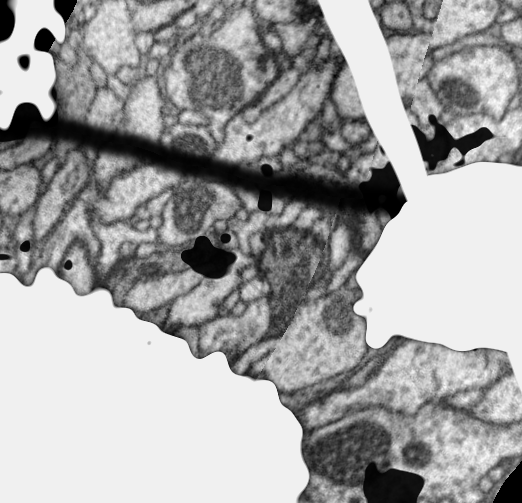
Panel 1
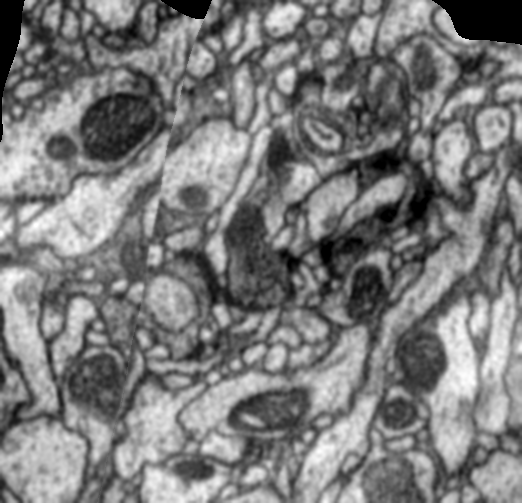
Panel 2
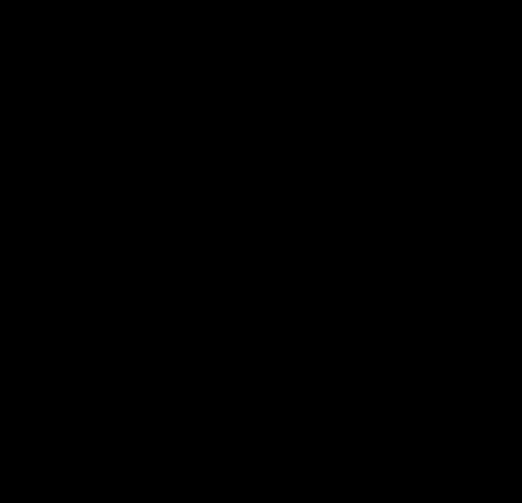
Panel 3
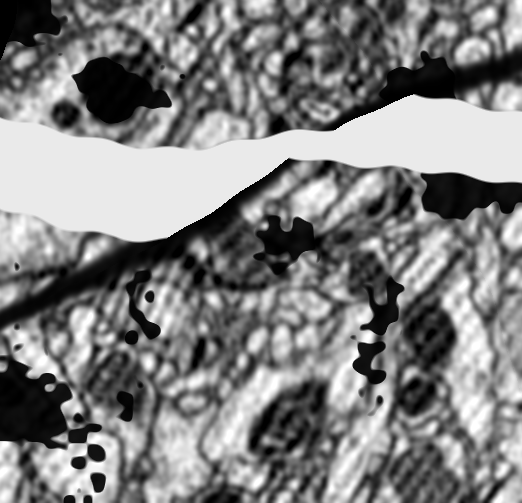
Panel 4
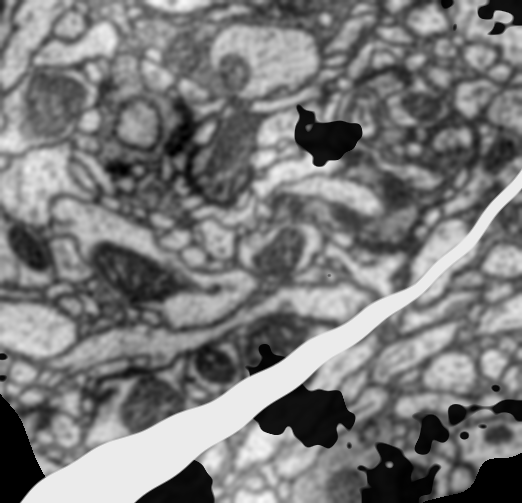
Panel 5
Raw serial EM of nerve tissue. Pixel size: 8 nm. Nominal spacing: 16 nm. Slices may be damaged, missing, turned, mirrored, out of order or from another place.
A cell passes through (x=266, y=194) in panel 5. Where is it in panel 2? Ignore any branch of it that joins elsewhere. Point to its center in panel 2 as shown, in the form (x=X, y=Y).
(x=324, y=207)

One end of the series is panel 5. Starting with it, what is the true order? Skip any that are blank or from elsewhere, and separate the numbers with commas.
5, 1, 4, 2

